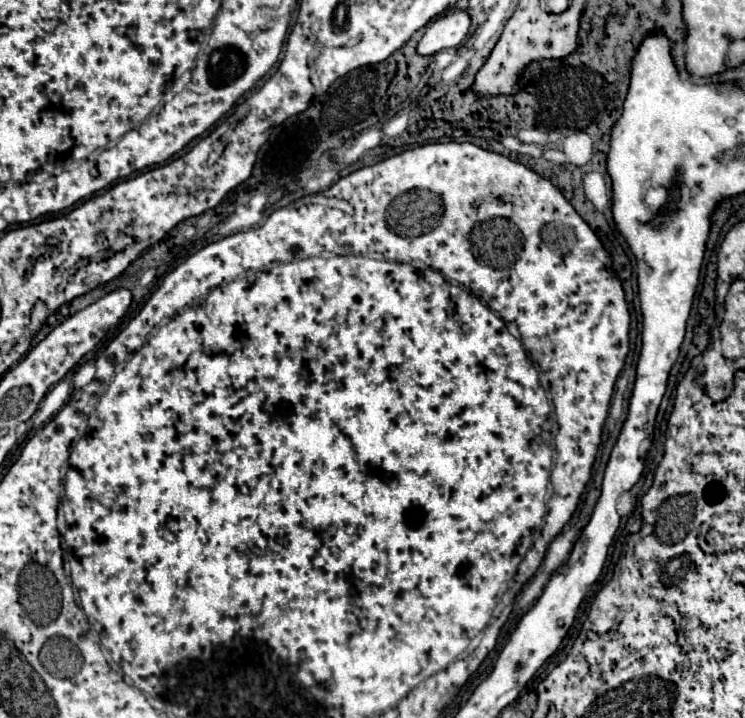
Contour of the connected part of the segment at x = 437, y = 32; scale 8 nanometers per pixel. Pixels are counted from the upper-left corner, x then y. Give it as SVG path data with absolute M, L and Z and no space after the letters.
M460 10L450 12L444 18L434 20L426 28L422 40L416 46L416 52L420 56L432 56L444 48L454 48L466 38L468 28L470 28L470 16L466 12Z

